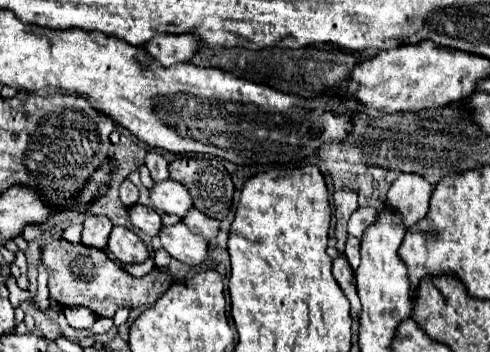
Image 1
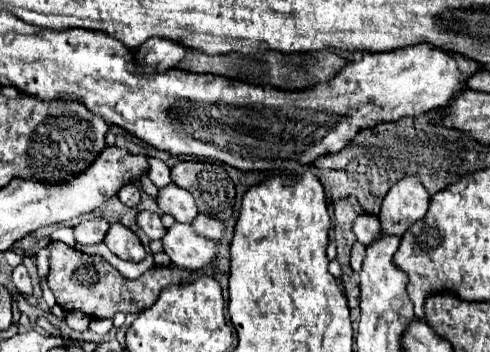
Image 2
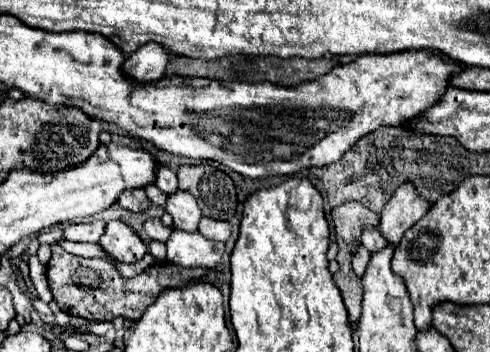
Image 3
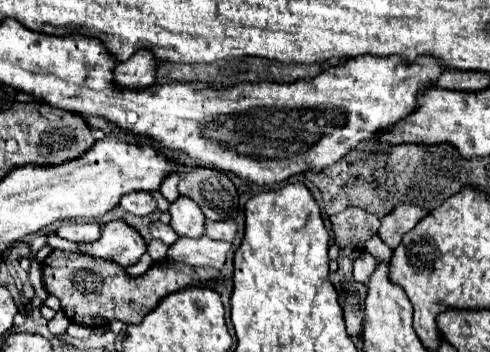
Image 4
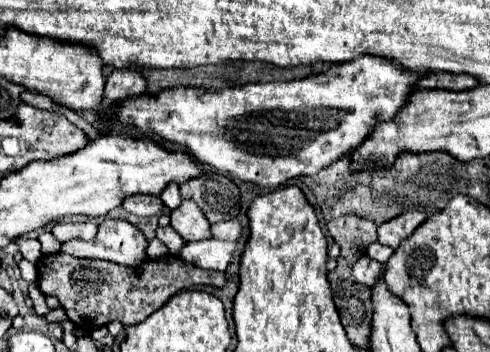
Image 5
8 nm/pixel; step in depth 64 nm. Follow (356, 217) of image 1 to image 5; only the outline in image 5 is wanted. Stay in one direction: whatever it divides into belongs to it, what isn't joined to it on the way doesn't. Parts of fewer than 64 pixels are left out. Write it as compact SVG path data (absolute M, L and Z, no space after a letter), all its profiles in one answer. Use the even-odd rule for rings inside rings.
M374 242L374 244L370 244L370 246L368 246L366 254L368 254L368 256L372 256L372 260L376 260L376 262L386 264L386 262L388 262L388 258L394 254L394 250L392 250L392 248L388 248L388 246L382 246L380 242Z

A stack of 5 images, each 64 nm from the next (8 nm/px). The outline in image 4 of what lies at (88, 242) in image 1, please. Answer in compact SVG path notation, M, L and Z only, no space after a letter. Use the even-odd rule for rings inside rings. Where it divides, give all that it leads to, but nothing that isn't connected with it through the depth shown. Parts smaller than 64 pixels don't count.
M86 222L86 224L62 224L56 228L56 234L70 242L94 242L100 238L102 226L98 222Z

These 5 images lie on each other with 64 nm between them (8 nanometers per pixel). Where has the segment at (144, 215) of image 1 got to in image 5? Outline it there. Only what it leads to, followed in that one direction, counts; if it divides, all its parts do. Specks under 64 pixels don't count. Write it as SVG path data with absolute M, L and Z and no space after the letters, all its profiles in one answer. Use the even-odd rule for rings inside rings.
M164 226L164 228L158 228L156 230L156 238L160 238L164 244L166 244L166 248L168 248L168 252L170 254L178 254L182 248L184 248L184 240L182 240L182 236L174 230L174 228L170 228L170 226Z

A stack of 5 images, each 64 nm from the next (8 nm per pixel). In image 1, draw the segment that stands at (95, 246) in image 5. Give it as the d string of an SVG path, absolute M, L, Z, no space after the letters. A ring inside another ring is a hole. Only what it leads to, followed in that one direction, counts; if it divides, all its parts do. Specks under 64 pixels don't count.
M122 226L112 228L110 238L108 238L108 250L122 264L138 264L148 258L148 248L140 240L140 236L128 228L122 228Z

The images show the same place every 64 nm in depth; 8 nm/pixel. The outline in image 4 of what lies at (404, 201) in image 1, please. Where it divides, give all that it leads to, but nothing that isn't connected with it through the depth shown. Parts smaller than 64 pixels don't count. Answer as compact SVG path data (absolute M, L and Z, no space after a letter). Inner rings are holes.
M398 204L394 208L394 212L390 212L388 216L382 218L378 236L382 238L382 242L386 242L390 248L396 248L402 242L402 236L406 232L410 232L428 212L412 206L412 204Z

